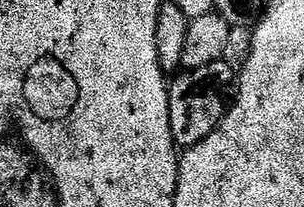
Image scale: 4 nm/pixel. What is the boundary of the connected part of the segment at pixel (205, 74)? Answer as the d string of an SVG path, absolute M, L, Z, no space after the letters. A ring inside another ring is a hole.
M231 60L206 63L206 67L189 69L181 72L171 82L168 98L170 99L170 131L181 150L194 147L206 139L222 123L228 111L234 86L238 81L238 73L232 70ZM181 76L181 77L180 77ZM180 77L180 78L179 78Z

